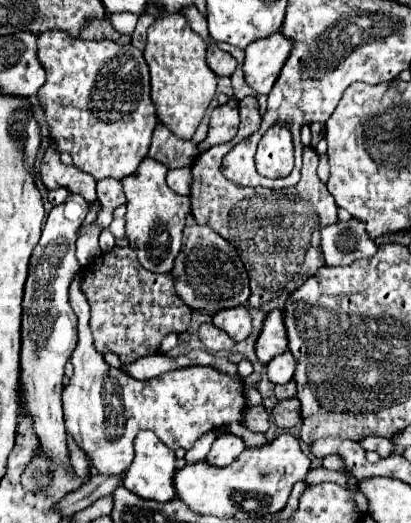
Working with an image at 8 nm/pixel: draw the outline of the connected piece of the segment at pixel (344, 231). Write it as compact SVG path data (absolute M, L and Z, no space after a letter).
M350 219L348 223L336 221L320 229L320 249L324 263L330 267L352 265L356 259L372 257L378 251L376 241L368 235L366 223Z

